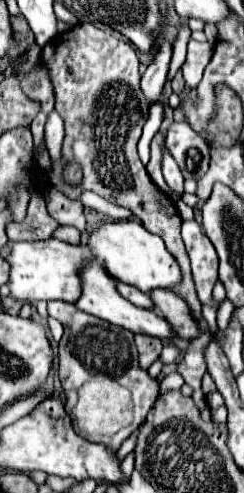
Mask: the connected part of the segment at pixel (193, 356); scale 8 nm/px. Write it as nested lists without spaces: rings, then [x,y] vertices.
[[[193,339],[177,365],[177,371],[183,375],[185,383],[193,387],[193,401],[197,403],[199,409],[205,405],[205,395],[201,391],[201,377],[207,371],[203,361],[203,343],[207,343],[207,339]]]

